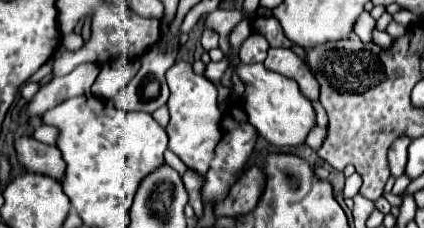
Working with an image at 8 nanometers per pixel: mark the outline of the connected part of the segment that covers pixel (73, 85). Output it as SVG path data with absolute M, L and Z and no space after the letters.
M90 62L84 66L76 66L76 70L72 70L72 74L54 76L48 84L40 86L36 96L28 104L28 114L30 116L44 114L46 110L54 108L56 104L60 104L72 96L90 94L90 86L96 80L98 72L100 72L100 66Z

